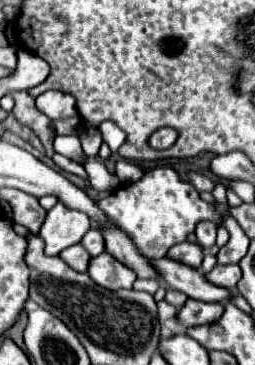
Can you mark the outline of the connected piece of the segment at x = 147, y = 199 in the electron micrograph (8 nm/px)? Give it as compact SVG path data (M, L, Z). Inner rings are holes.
M166 165L145 172L145 176L139 182L119 188L117 192L109 194L97 204L113 222L121 226L121 230L127 230L127 234L137 244L139 252L151 260L163 258L171 246L185 242L187 236L195 232L199 222L209 220L221 226L225 216L229 214L227 204L201 200L199 192L189 182L181 180L177 172ZM193 214L201 218L193 218Z

